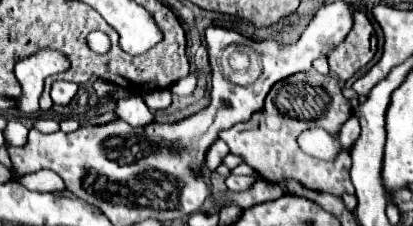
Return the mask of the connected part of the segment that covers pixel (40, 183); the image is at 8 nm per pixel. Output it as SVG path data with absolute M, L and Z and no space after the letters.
M38 170L34 174L24 174L18 178L28 190L38 190L38 192L54 192L54 190L64 190L62 178L52 172L52 170Z

